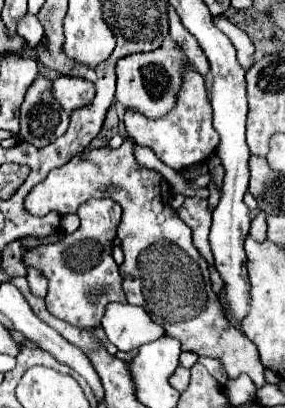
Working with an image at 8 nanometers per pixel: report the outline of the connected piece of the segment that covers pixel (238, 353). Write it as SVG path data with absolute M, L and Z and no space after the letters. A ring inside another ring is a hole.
M125 139L119 149L101 147L95 151L93 149L83 151L81 155L75 155L63 167L53 169L45 177L45 181L37 183L29 191L29 195L25 197L25 209L33 215L45 215L51 211L65 215L65 213L75 213L79 209L79 205L85 203L87 199L103 199L103 197L109 197L123 207L119 239L123 241L125 263L121 265L119 271L123 275L123 289L125 289L127 301L131 305L137 305L137 303L143 305L143 309L147 309L147 313L153 319L161 319L167 335L181 341L181 351L191 351L191 353L197 353L199 357L215 357L223 363L229 379L239 377L241 373L247 373L257 387L263 387L265 385L265 368L260 361L258 350L243 333L239 333L227 321L225 311L221 309L219 295L215 295L211 289L207 263L191 243L191 229L179 219L177 211L169 205L169 201L173 197L169 183L165 181L165 177L161 173L147 169L135 161L131 141Z

